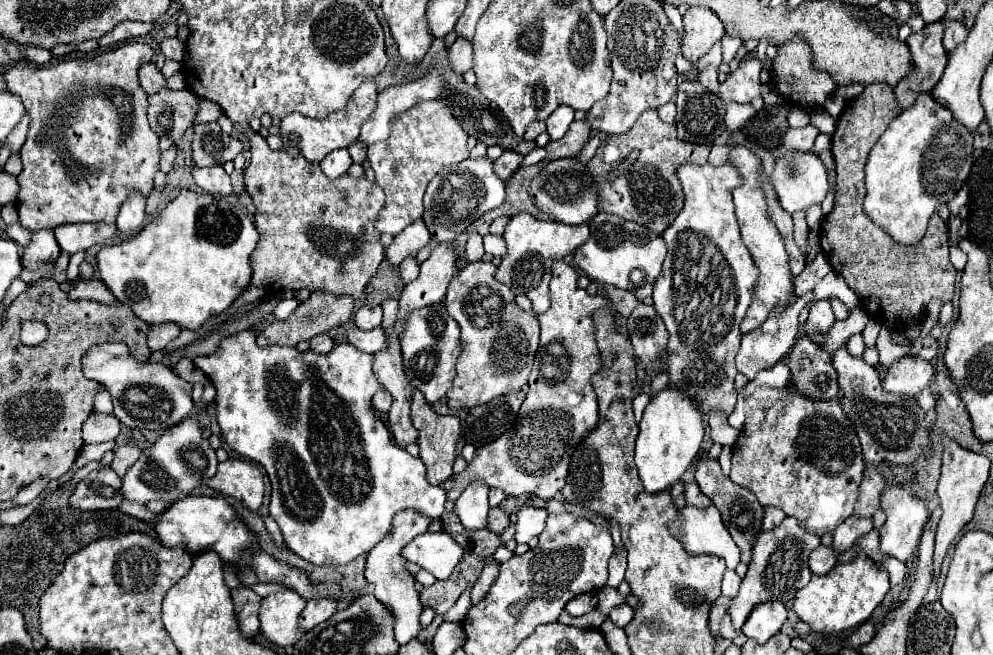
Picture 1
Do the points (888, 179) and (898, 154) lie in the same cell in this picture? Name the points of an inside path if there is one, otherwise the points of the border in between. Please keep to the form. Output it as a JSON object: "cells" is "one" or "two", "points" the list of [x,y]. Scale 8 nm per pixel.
{"cells":"one","points":[[894,167]]}

